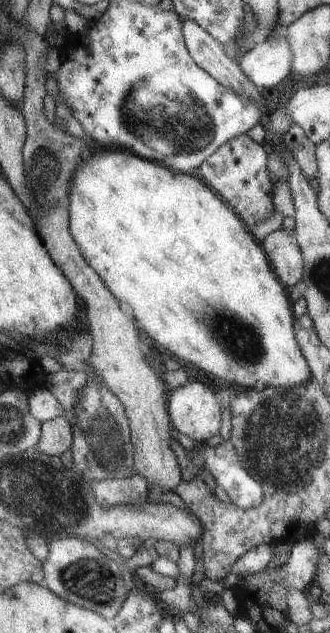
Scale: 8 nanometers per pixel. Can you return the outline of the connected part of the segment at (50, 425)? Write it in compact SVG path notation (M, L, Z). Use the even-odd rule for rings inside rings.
M65 416L42 422L41 436L34 449L42 449L42 453L62 455L73 447L73 426Z

